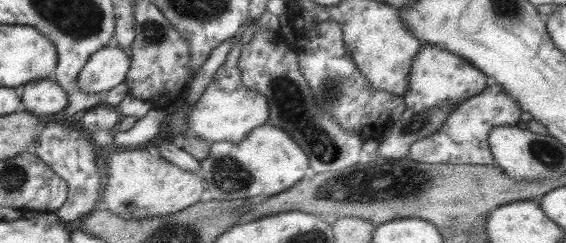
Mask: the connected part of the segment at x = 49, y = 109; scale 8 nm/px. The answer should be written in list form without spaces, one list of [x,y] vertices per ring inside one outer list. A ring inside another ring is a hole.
[[[51,78],[28,82],[19,92],[22,107],[34,116],[62,116],[68,107],[66,91]]]

